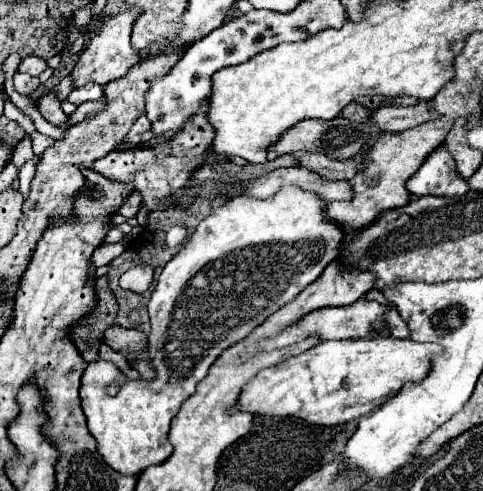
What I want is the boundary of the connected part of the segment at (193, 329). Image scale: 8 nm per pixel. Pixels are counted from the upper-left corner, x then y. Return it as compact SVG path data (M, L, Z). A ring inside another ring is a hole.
M283 186L273 198L267 198L267 200L255 200L255 198L235 198L235 200L229 200L227 204L219 206L217 210L213 210L211 216L207 216L193 232L193 236L181 246L179 254L173 256L159 280L157 280L157 286L151 294L151 300L147 304L147 310L149 310L149 318L151 318L151 332L149 332L149 346L147 346L147 352L149 352L149 362L151 362L151 368L155 370L155 378L153 380L131 380L129 376L125 376L113 362L109 360L103 360L103 358L97 358L93 362L87 364L83 376L81 376L81 406L83 406L83 412L87 416L87 426L89 426L89 432L93 434L93 438L97 440L97 448L99 448L99 454L103 456L103 460L115 468L117 472L125 472L125 474L139 474L143 472L143 468L147 466L153 466L153 464L161 464L167 456L171 456L173 448L171 448L171 442L167 440L167 434L169 434L169 428L171 428L171 420L177 416L181 404L195 392L195 386L207 376L211 364L233 344L237 344L239 340L243 340L249 332L253 332L259 324L263 324L267 320L267 316L271 316L273 312L277 312L281 306L289 304L293 298L297 298L311 282L315 282L321 272L337 258L339 254L339 244L343 242L343 226L327 220L325 216L325 206L327 202L321 200L319 196L315 196L313 192L305 192L305 190L297 190L297 188L291 188L291 186ZM111 384L117 384L119 390L115 396L109 396L105 390L111 386Z

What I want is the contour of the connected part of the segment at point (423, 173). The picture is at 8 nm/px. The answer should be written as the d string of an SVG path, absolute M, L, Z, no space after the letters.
M439 148L435 156L429 156L425 164L407 180L407 192L421 196L463 196L467 192L467 182L455 176L455 168L451 168L451 156Z

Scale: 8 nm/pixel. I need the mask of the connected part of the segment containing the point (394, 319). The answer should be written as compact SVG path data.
M391 306L387 312L385 312L385 322L387 322L387 328L389 328L389 334L395 336L395 338L409 338L409 328L407 328L407 322L401 320L399 312L395 306Z

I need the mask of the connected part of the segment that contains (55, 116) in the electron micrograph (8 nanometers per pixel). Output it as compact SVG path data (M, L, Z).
M52 92L43 95L35 104L37 104L39 112L43 114L43 118L49 120L51 124L61 126L65 122L65 114L61 110L61 102L52 95Z

